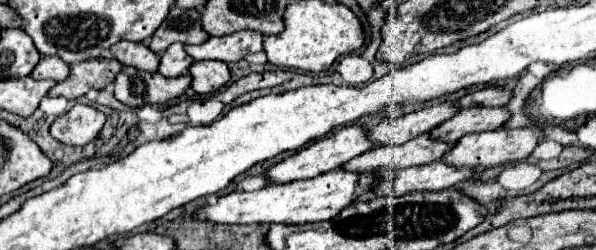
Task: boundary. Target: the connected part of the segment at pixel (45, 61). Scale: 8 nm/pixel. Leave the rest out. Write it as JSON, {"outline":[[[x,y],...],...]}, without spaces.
{"outline":[[[41,57],[41,61],[31,73],[33,79],[53,79],[53,81],[63,81],[67,75],[69,75],[69,65],[53,57]]]}

